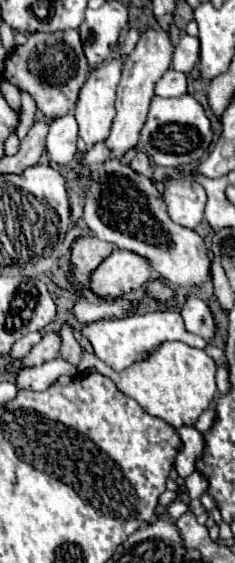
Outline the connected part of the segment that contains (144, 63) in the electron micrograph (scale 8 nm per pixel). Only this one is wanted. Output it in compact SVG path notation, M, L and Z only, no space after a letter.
M154 27L154 29L148 29L148 31L144 31L140 35L140 41L136 43L136 49L128 55L128 59L124 63L120 85L118 85L116 117L114 117L114 123L112 123L110 137L106 139L106 145L112 151L110 157L122 159L124 151L128 151L130 147L134 147L138 143L140 131L142 131L146 115L148 115L150 101L154 97L154 85L170 69L172 51L174 51L174 45L172 45L170 33L166 29L162 29L162 27Z

